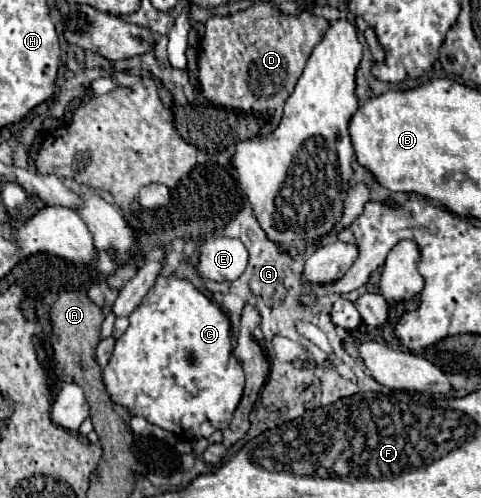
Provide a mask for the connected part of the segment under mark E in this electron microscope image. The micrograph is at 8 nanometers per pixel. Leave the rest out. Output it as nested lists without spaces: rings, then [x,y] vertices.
[[[212,237],[202,245],[198,271],[212,281],[234,281],[248,265],[248,251],[240,239]]]

